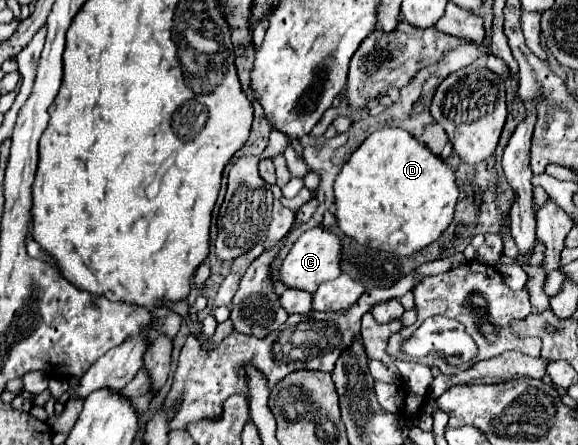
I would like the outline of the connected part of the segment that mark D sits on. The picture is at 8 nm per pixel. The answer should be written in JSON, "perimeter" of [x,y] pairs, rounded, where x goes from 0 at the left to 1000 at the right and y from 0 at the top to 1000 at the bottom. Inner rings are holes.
{"perimeter":[[[659,288],[645,297],[600,360],[580,404],[580,494],[590,521],[611,535],[618,548],[631,548],[652,562],[711,575],[746,544],[753,544],[780,503],[791,458],[791,413],[784,382],[763,364],[749,342],[728,328],[708,297],[694,288]]]}

